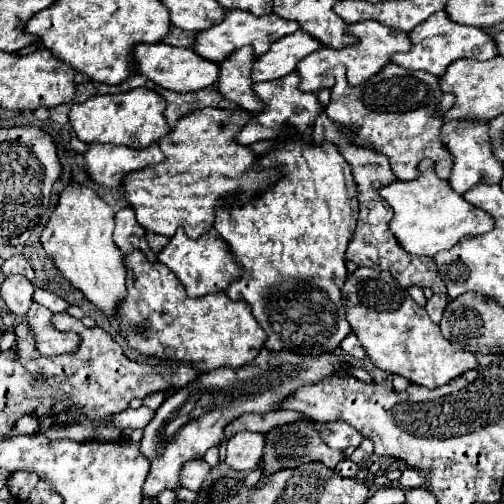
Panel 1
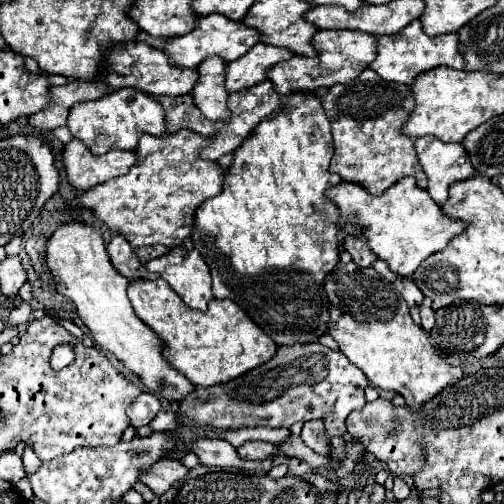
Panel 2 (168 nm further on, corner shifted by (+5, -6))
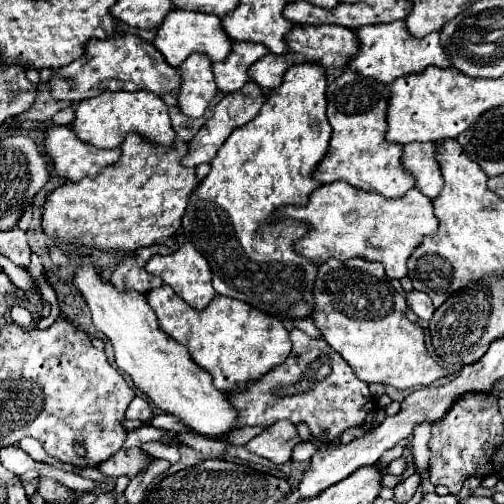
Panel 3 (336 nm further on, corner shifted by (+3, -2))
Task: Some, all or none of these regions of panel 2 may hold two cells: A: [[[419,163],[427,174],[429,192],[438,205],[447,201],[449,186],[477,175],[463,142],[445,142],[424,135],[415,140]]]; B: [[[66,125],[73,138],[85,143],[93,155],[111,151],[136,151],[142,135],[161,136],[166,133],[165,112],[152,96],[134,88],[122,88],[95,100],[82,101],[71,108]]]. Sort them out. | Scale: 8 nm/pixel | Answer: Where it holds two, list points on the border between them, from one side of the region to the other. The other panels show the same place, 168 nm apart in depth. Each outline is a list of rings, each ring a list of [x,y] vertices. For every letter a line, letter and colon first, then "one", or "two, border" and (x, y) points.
A: one
B: one

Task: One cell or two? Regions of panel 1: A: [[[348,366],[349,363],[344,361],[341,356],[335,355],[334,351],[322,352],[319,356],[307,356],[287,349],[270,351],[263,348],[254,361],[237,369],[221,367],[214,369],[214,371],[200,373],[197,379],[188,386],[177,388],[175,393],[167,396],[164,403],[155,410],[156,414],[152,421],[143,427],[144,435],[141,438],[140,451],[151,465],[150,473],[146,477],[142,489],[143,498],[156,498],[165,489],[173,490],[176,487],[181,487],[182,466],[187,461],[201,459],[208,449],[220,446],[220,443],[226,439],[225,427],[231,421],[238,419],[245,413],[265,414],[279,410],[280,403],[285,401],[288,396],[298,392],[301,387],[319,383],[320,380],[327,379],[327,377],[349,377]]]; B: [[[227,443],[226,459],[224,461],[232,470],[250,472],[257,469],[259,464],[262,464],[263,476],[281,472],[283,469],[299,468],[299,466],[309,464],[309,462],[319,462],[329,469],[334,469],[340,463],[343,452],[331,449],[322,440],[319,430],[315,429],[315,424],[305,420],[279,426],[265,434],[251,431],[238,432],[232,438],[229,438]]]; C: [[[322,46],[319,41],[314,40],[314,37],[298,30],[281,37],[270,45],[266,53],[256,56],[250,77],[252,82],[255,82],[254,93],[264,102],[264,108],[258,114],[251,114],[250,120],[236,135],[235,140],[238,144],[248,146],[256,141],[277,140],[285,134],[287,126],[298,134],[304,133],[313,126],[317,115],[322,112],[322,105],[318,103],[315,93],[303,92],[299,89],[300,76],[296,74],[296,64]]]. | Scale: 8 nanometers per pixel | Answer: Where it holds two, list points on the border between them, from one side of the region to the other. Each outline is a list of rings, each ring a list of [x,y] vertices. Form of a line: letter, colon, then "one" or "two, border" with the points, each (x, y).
A: one
B: two, border (265, 434), (263, 449), (261, 463)
C: two, border (295, 72), (289, 72), (272, 80), (255, 82)

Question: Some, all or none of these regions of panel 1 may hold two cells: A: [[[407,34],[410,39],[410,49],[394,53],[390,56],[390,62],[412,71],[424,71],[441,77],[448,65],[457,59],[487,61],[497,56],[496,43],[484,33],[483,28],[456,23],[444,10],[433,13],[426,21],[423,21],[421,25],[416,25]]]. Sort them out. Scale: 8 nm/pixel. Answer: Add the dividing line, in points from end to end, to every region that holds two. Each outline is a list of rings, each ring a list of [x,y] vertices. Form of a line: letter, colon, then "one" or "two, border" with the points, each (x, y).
A: one

